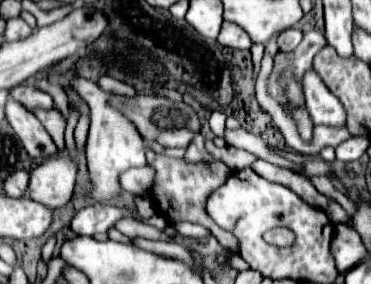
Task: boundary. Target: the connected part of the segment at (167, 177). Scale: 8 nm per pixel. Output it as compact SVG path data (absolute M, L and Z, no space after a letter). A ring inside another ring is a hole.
M150 148L146 150L146 158L148 158L148 164L154 166L154 170L156 170L152 196L154 196L154 202L160 210L160 214L164 216L164 208L166 208L166 216L168 216L170 222L188 220L188 222L194 222L194 224L202 224L212 232L212 236L220 242L222 248L226 248L230 252L238 252L236 238L230 232L216 226L216 222L206 214L206 198L210 196L212 190L216 190L218 186L222 186L222 182L226 182L226 178L230 176L230 168L226 164L218 162L218 160L192 164L192 162L184 162L182 158L168 158L164 154L156 154Z

